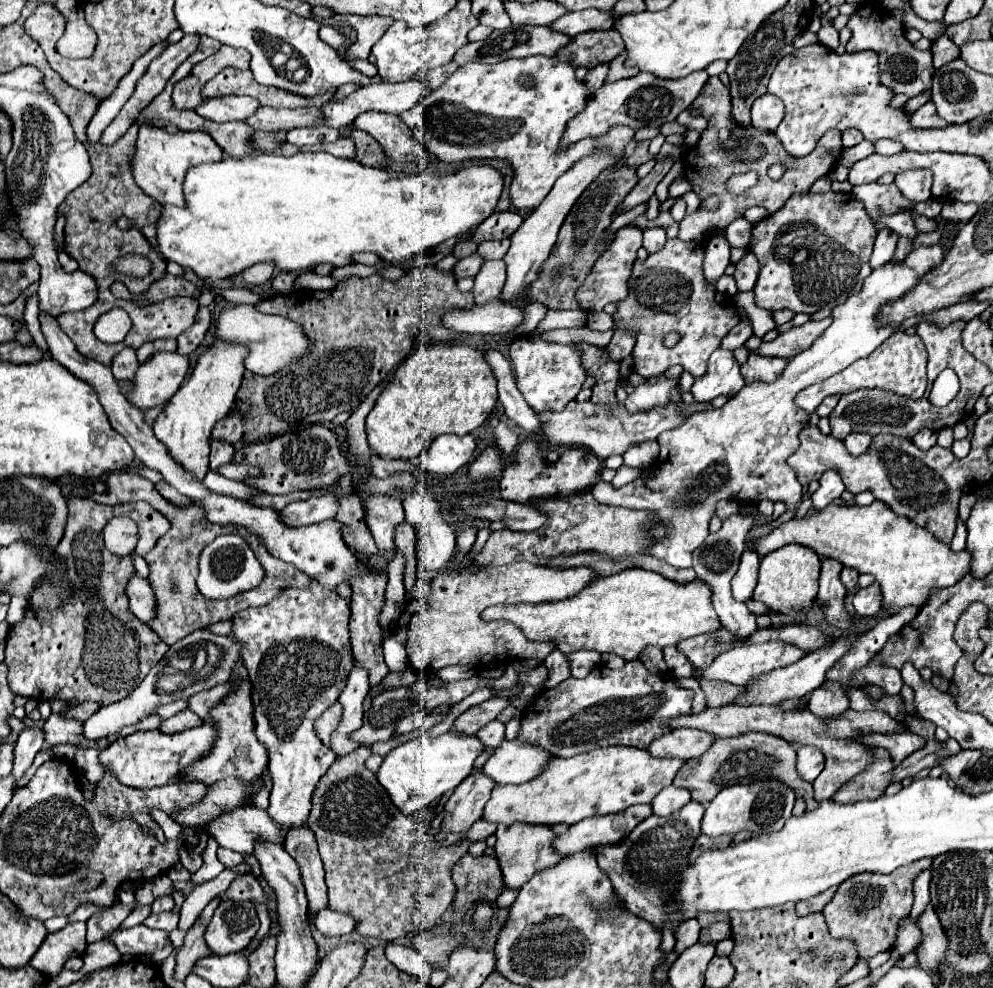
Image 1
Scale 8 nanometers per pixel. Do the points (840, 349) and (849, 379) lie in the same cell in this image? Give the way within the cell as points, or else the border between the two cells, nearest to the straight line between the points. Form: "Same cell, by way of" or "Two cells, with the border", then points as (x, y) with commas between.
Two cells, with the border (797, 395), (808, 388), (808, 386), (819, 384), (830, 376), (844, 371), (856, 360), (867, 358), (893, 334)

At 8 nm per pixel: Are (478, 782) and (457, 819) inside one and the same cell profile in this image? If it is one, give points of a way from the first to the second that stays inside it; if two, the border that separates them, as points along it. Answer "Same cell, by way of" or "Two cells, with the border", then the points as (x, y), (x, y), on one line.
Same cell, by way of (471, 795)

